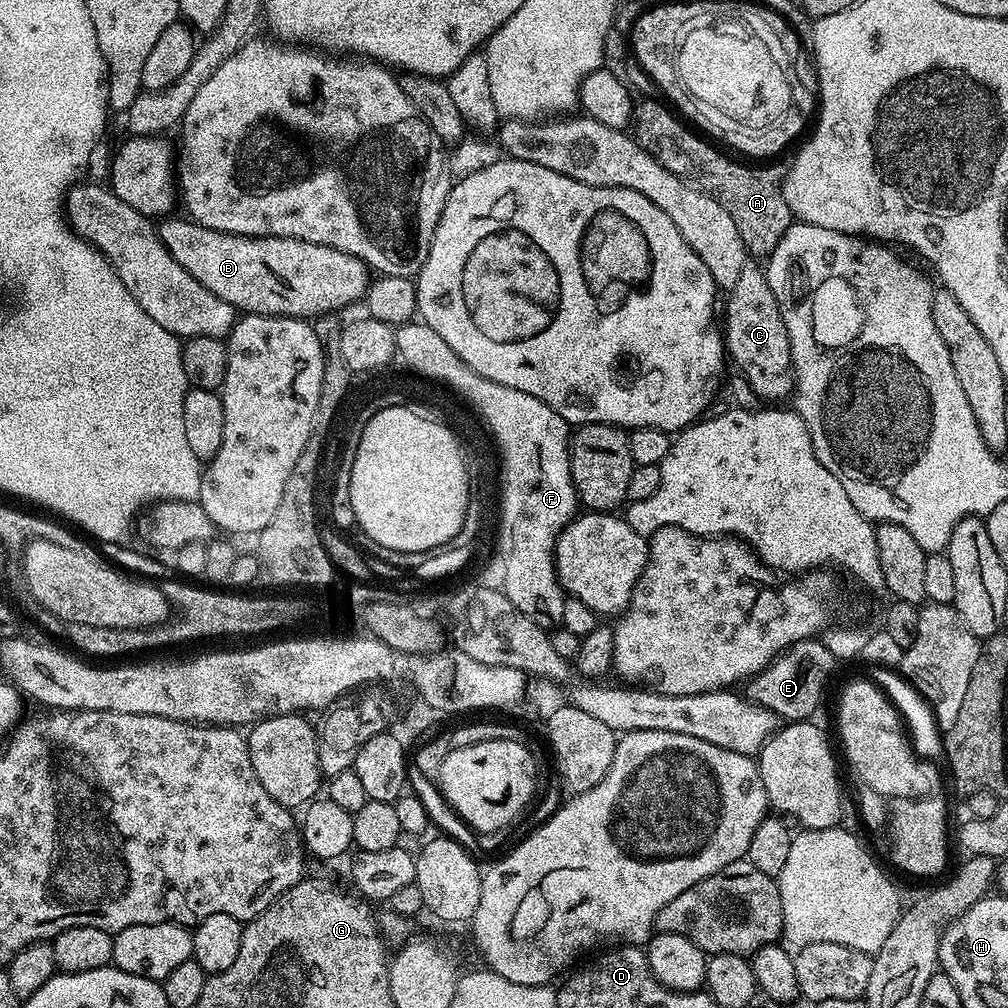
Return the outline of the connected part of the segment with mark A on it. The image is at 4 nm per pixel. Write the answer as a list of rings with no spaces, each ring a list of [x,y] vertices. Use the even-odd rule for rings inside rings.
[[[644,100],[641,104],[639,101],[635,105],[634,135],[636,141],[651,156],[658,158],[658,162],[662,162],[662,166],[666,166],[666,170],[670,170],[679,176],[692,176],[692,180],[700,180],[700,184],[708,184],[708,188],[712,188],[712,192],[716,192],[716,196],[720,196],[722,203],[728,204],[728,208],[732,208],[732,216],[736,216],[736,220],[740,220],[742,242],[753,257],[767,258],[772,255],[782,238],[782,234],[786,234],[786,230],[794,223],[792,211],[784,197],[783,182],[786,172],[783,167],[780,169],[776,162],[772,162],[769,163],[772,164],[769,168],[755,168],[752,165],[755,163],[741,162],[729,155],[727,151],[724,151],[725,153],[719,152],[714,145],[707,144],[700,136],[695,136],[674,113],[667,112],[656,100]]]

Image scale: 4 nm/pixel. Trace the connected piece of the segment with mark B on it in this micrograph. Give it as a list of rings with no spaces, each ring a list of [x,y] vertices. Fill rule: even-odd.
[[[175,216],[165,217],[158,225],[157,232],[160,236],[160,240],[166,246],[170,252],[171,257],[191,277],[194,277],[196,281],[201,282],[202,286],[206,286],[212,294],[218,298],[222,298],[224,302],[240,311],[244,314],[259,315],[259,316],[296,316],[300,319],[311,319],[317,317],[326,316],[328,313],[339,313],[339,308],[348,308],[355,300],[358,302],[365,299],[365,293],[368,290],[370,283],[370,269],[364,261],[358,259],[356,256],[346,254],[342,250],[334,250],[334,246],[326,246],[325,244],[319,244],[318,242],[306,242],[305,239],[290,238],[289,236],[244,236],[244,235],[232,235],[229,232],[220,232],[216,230],[210,230],[209,227],[204,227],[201,224],[191,219],[182,217],[174,218]]]

